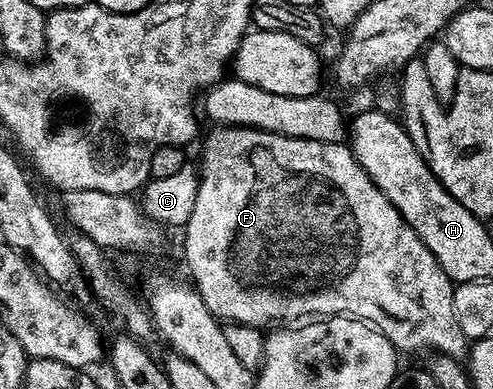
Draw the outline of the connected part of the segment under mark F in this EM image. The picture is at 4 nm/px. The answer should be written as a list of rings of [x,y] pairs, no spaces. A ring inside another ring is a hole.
[[[222,119],[215,126],[206,128],[206,133],[192,153],[192,167],[196,169],[194,174],[194,202],[192,203],[192,215],[188,219],[184,230],[186,242],[184,248],[190,262],[194,265],[201,284],[206,285],[208,292],[214,296],[214,301],[219,305],[218,309],[223,313],[235,313],[253,321],[266,319],[269,313],[277,309],[287,309],[290,315],[325,315],[327,313],[345,313],[347,309],[354,309],[354,317],[361,321],[367,321],[375,325],[380,332],[391,339],[406,337],[406,349],[410,353],[418,353],[421,349],[434,349],[435,354],[462,359],[468,353],[468,338],[460,331],[460,323],[456,323],[456,311],[452,307],[455,282],[442,268],[440,263],[424,247],[420,235],[412,231],[408,219],[403,211],[394,202],[394,197],[374,173],[369,170],[362,159],[361,154],[353,144],[337,145],[336,143],[324,143],[316,139],[300,139],[300,135],[288,135],[284,131],[269,129],[255,122],[244,122],[240,119]]]

